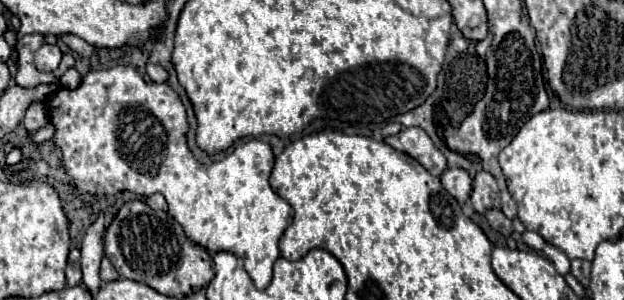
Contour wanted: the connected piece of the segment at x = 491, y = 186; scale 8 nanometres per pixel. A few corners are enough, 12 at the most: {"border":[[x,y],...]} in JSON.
{"border":[[490,173],[474,177],[470,201],[482,215],[500,209],[500,189]]}

